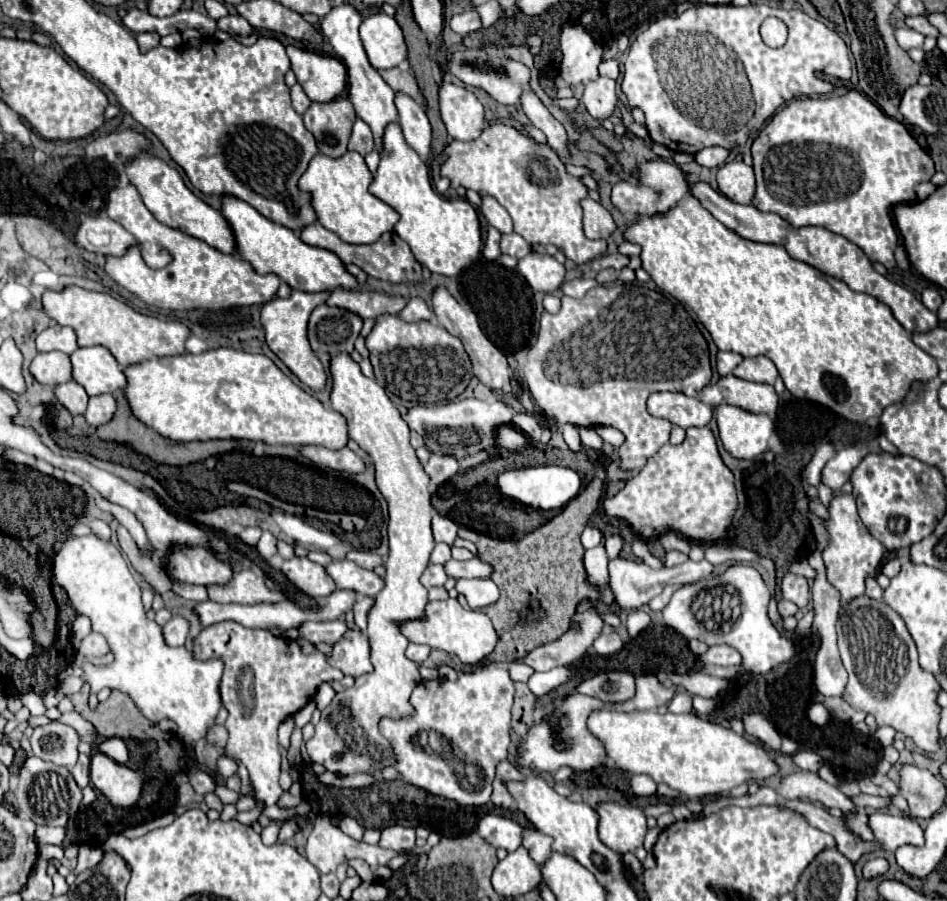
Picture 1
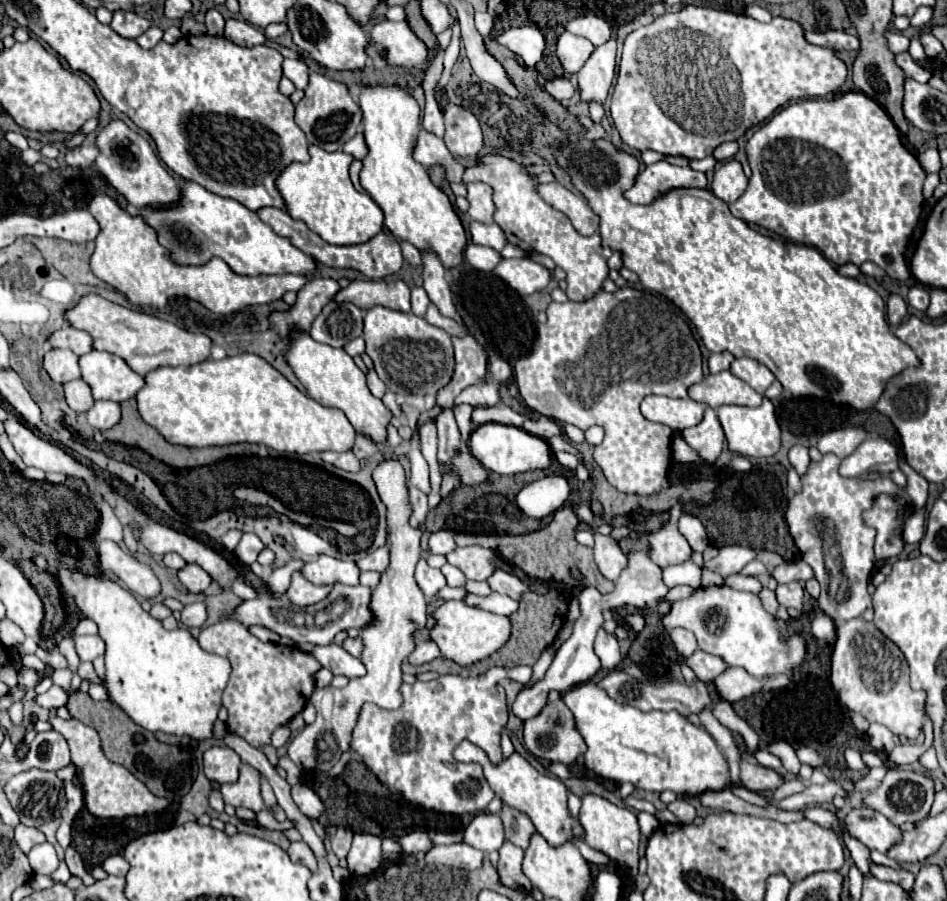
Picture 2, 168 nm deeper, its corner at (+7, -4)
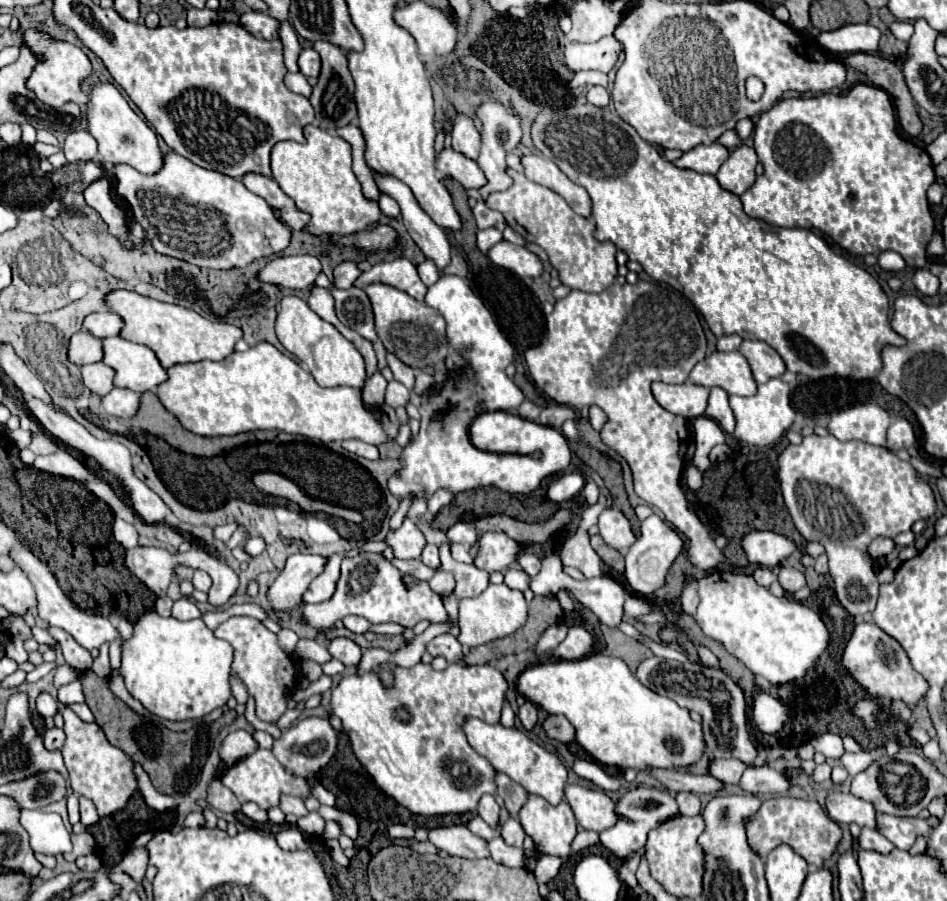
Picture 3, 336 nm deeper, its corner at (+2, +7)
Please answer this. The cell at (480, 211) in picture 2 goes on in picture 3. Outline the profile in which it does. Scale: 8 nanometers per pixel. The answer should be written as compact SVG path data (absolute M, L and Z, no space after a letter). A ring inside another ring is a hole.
M501 102L481 104L481 106L477 108L477 112L479 112L479 118L481 118L481 122L483 122L483 128L481 128L483 146L481 146L481 154L479 154L479 158L477 158L477 164L479 164L479 168L483 170L483 174L485 174L485 178L487 178L487 184L479 188L479 194L481 194L483 200L487 200L487 196L489 196L491 192L507 190L509 184L513 182L513 180L507 176L507 172L505 172L505 168L507 168L507 164L505 164L505 154L507 154L507 152L505 152L505 146L513 146L513 148L515 148L515 146L519 144L521 124L519 124L519 116L517 116L515 112L511 112L511 110L509 110L505 104L501 104Z

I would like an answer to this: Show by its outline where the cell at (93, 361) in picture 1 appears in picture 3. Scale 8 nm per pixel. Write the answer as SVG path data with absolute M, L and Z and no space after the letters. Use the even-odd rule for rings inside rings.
M119 336L103 338L103 362L115 370L115 386L133 392L153 390L167 380L165 368L143 344L121 340Z

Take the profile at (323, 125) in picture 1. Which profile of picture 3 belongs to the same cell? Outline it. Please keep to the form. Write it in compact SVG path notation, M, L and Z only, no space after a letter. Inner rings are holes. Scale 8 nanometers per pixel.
M315 42L313 48L321 56L321 74L317 84L313 86L313 94L309 98L313 110L315 110L315 120L321 130L335 132L337 128L343 128L351 124L357 118L357 104L355 104L355 84L351 78L351 72L347 68L347 56L343 54L341 48L329 44L329 42Z

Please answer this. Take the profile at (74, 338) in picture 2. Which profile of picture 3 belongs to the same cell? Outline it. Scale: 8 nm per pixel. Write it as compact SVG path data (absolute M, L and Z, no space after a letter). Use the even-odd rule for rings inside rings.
M109 310L93 312L83 320L83 330L93 334L95 338L117 336L117 332L121 330L121 318Z

